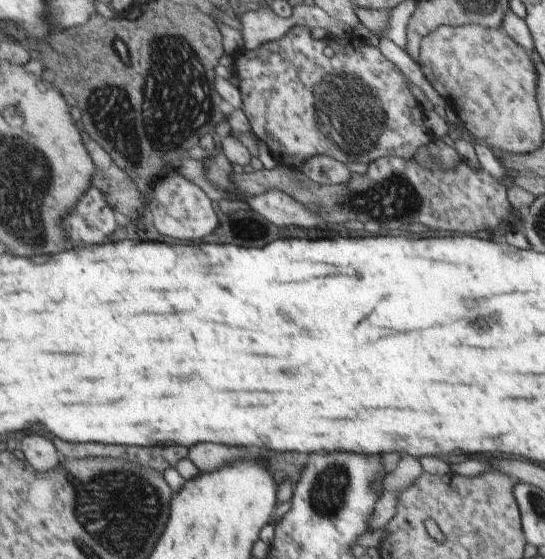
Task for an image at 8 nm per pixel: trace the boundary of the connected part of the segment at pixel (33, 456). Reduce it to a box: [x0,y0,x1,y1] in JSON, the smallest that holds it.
[25,434,61,472]

